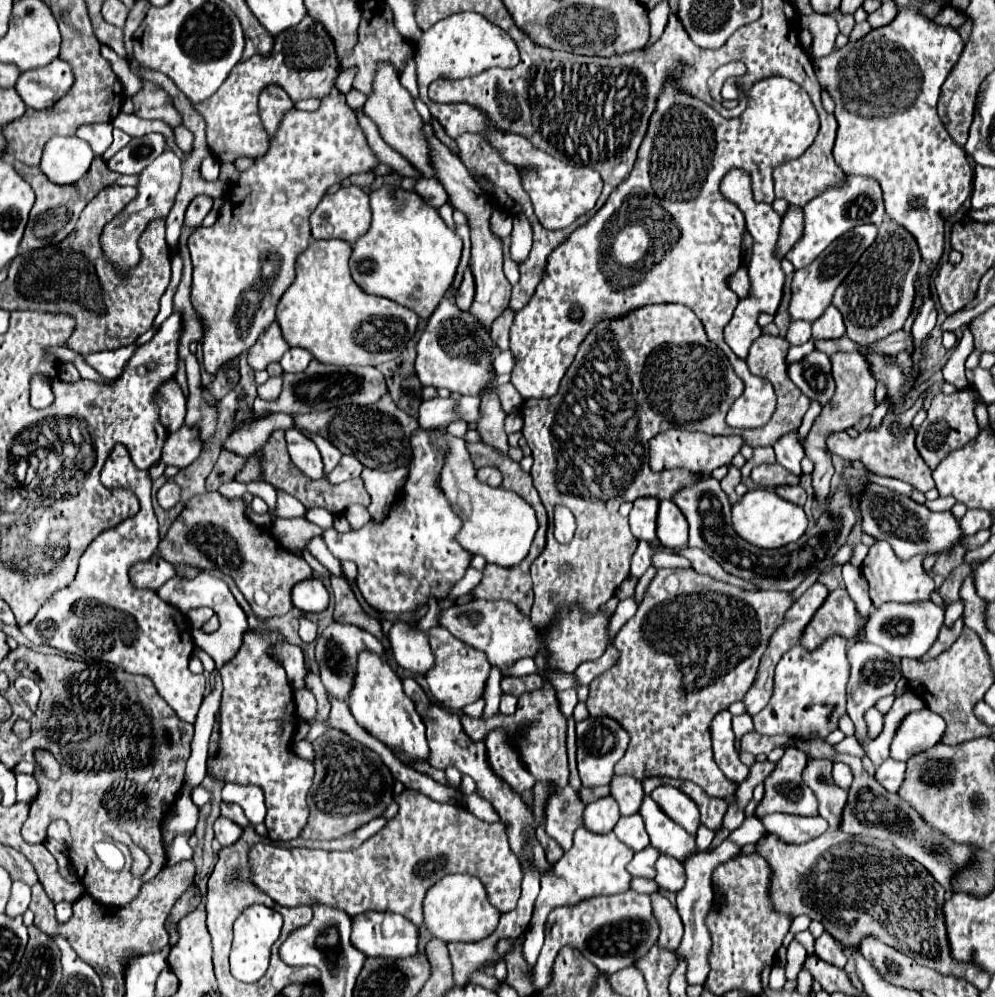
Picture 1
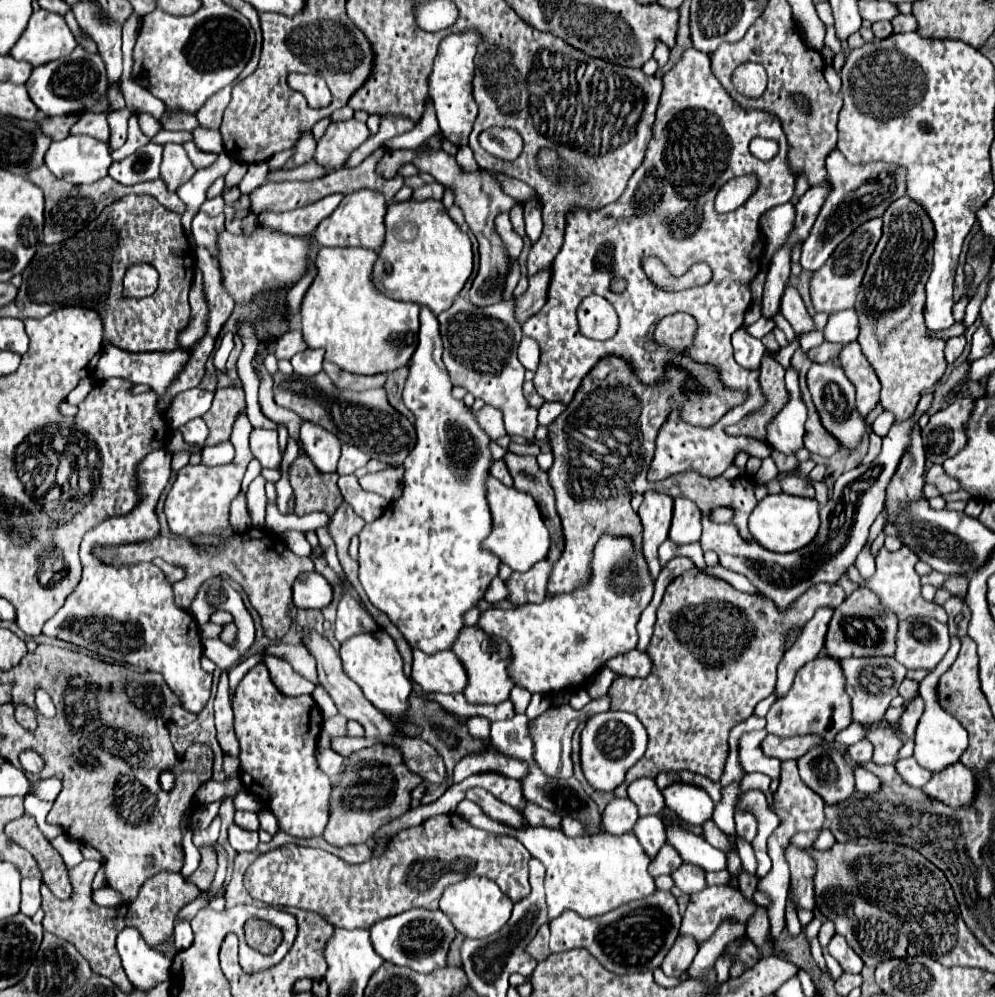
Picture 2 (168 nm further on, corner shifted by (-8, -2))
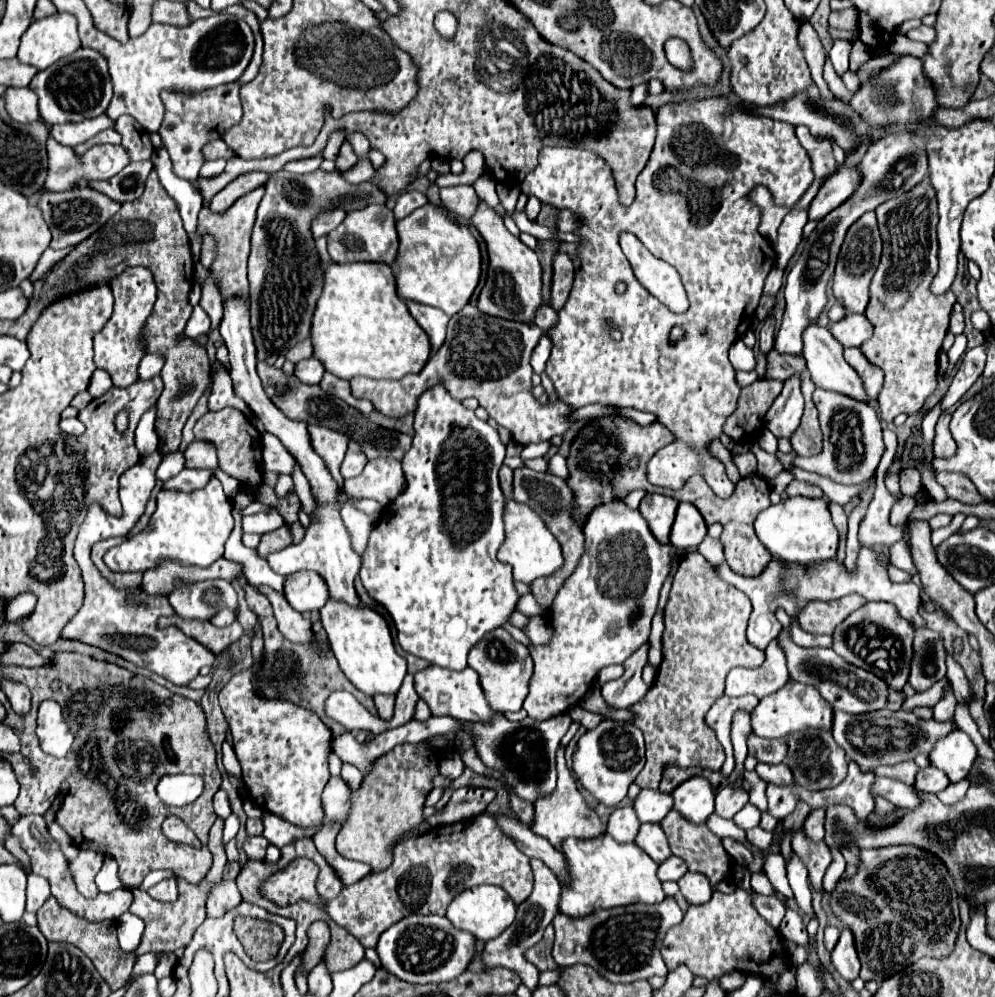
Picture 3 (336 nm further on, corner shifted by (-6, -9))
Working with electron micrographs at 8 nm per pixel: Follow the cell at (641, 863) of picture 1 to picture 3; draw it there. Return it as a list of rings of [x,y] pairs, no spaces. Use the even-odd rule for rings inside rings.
[[[669,856],[669,858],[659,866],[657,876],[659,876],[661,882],[665,882],[665,880],[675,880],[675,882],[677,882],[685,872],[687,872],[687,864],[685,864],[681,858],[677,858],[677,856]]]

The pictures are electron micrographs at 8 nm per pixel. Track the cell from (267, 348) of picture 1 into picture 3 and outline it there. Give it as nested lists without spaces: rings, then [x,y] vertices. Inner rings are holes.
[[[303,340],[303,342],[297,342],[287,354],[285,354],[285,358],[287,360],[291,360],[293,364],[297,364],[299,360],[305,360],[305,358],[309,358],[309,356],[313,356],[313,346],[311,346],[311,340]]]

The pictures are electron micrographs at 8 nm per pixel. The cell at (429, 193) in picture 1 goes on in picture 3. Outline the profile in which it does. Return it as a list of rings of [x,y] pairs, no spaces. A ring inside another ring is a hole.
[[[407,190],[407,192],[403,192],[403,194],[399,196],[399,200],[397,200],[397,206],[395,206],[395,210],[393,210],[393,212],[395,212],[395,218],[401,220],[401,218],[409,216],[413,210],[425,206],[427,202],[429,202],[429,200],[427,200],[427,196],[425,196],[423,192]]]

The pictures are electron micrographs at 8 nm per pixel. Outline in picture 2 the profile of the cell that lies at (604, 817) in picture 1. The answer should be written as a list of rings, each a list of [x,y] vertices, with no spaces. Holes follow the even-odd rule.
[[[613,799],[603,811],[603,825],[611,835],[623,835],[631,831],[637,819],[639,813],[631,799]]]

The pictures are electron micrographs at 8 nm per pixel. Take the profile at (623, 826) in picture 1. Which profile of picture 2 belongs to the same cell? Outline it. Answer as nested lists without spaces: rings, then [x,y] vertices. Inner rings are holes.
[[[659,815],[639,817],[639,821],[633,827],[633,833],[651,859],[659,853],[659,849],[665,843],[665,825],[663,825]]]

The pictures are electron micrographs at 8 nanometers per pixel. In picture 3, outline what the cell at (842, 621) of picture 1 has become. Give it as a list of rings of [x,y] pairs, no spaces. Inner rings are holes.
[[[867,602],[857,612],[851,612],[833,632],[833,650],[849,664],[869,670],[883,678],[891,690],[901,690],[909,676],[909,662],[913,656],[913,626],[897,614],[889,602]]]

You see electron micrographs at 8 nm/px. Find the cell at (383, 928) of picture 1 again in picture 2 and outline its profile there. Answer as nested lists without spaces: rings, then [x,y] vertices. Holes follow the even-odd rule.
[[[409,909],[395,917],[387,917],[371,927],[373,949],[389,963],[409,967],[417,973],[431,973],[435,969],[447,967],[447,953],[457,937],[457,929],[443,911],[429,909]]]

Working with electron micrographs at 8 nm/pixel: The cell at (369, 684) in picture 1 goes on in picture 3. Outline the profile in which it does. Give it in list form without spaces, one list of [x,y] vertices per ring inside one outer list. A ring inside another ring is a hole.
[[[329,600],[319,610],[319,614],[329,638],[331,650],[339,662],[339,668],[349,678],[349,682],[371,698],[377,694],[395,696],[401,688],[403,676],[407,674],[407,662],[395,652],[387,620],[379,612],[363,604],[357,608],[351,608],[335,600]]]

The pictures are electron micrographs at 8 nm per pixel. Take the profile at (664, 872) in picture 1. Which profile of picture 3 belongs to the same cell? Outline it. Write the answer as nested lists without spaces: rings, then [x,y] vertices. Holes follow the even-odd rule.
[[[687,872],[677,884],[689,904],[705,904],[713,894],[709,880],[699,872]]]

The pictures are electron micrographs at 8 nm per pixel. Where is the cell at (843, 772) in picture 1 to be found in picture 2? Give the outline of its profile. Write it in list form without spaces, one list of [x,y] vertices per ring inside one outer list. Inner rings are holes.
[[[857,769],[855,771],[855,789],[857,791],[861,791],[861,793],[867,793],[867,795],[871,795],[871,793],[875,793],[875,791],[879,791],[879,777],[877,775],[873,775],[871,771],[867,771],[867,769]]]

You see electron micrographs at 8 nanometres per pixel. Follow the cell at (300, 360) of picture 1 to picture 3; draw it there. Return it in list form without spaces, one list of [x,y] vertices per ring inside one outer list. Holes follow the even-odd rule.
[[[307,358],[295,364],[295,376],[305,384],[319,384],[325,366],[317,358]]]

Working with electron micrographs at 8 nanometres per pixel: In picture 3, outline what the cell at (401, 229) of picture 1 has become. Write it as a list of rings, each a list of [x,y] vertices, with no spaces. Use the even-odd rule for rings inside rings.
[[[425,204],[413,214],[395,222],[399,234],[397,250],[397,292],[403,300],[413,300],[443,310],[447,316],[457,314],[471,298],[481,276],[481,252],[469,228],[451,218],[443,206]]]

